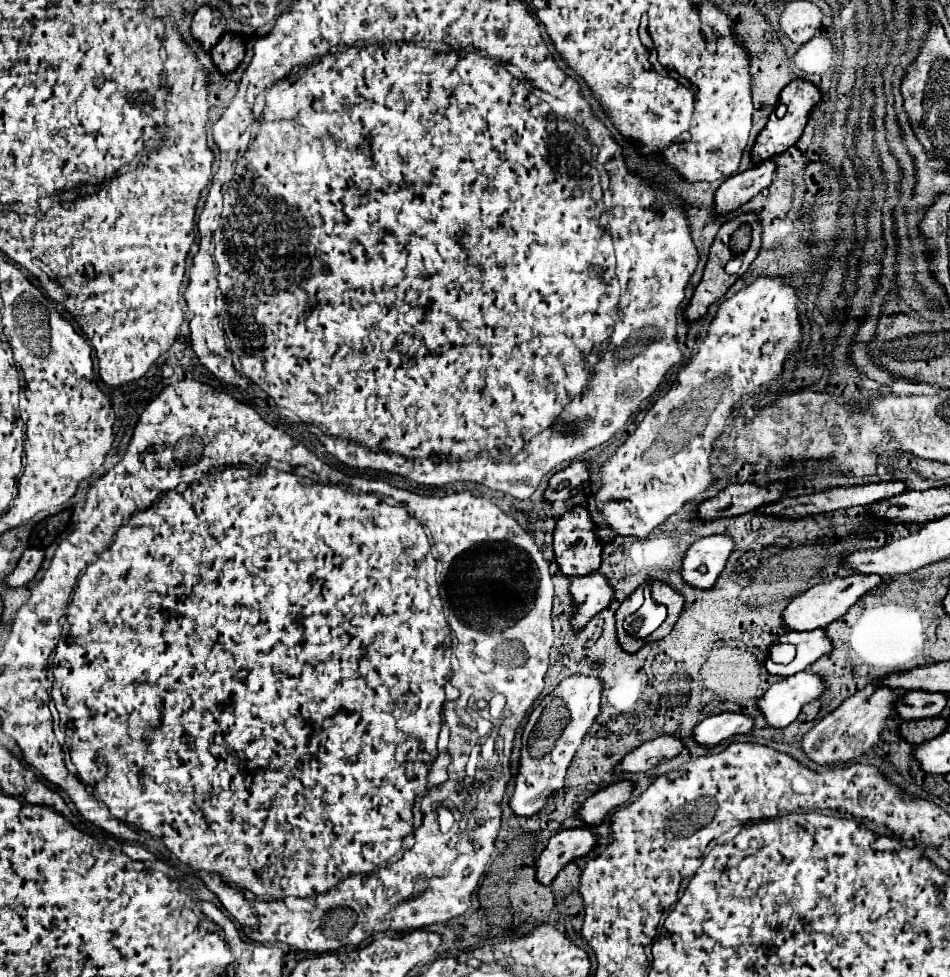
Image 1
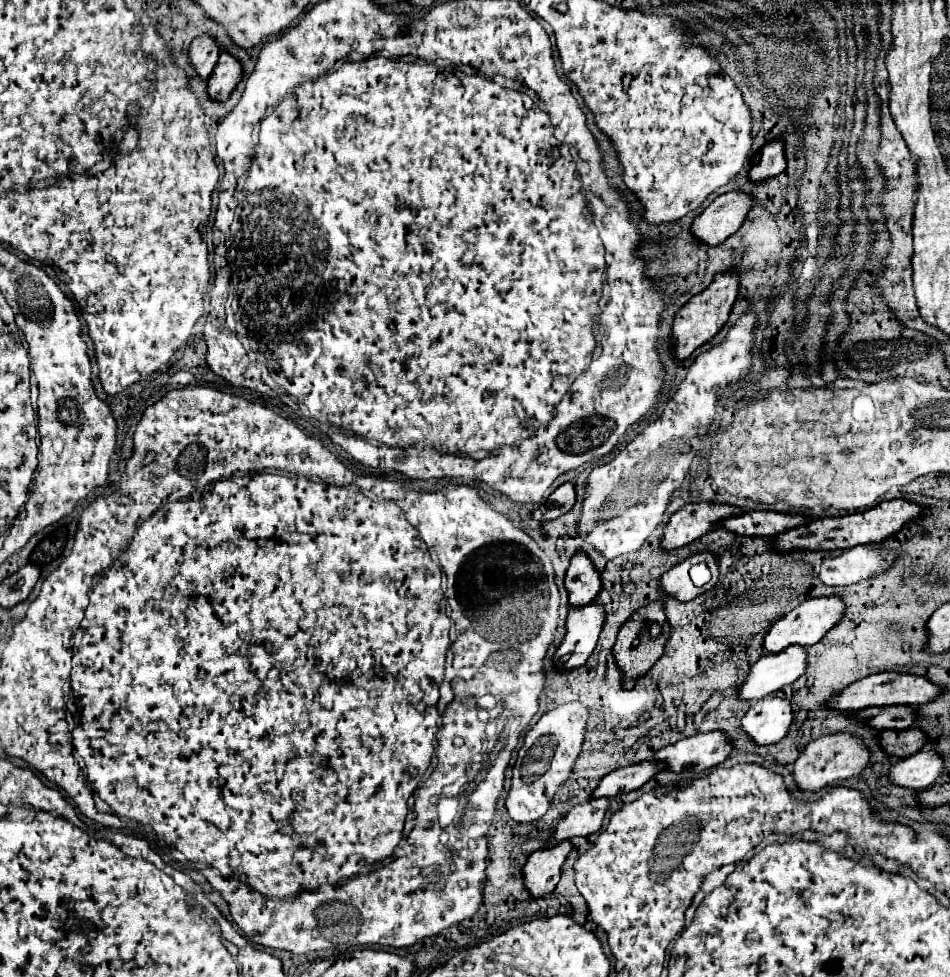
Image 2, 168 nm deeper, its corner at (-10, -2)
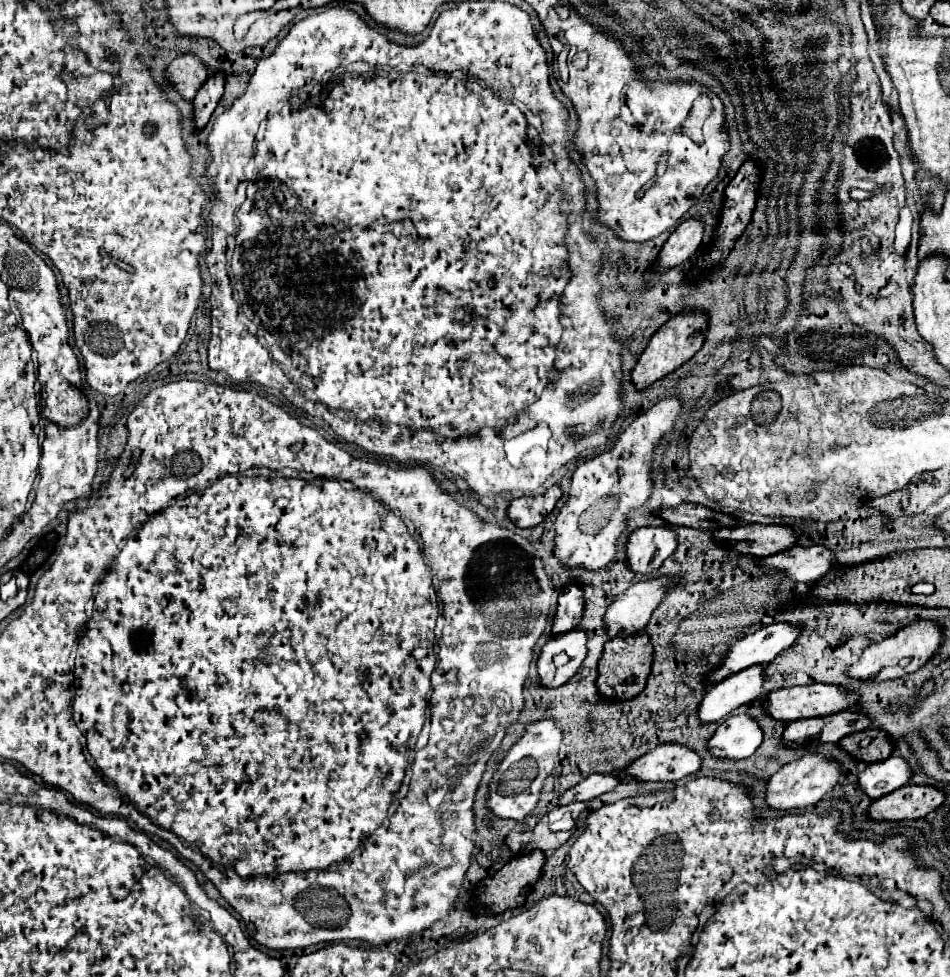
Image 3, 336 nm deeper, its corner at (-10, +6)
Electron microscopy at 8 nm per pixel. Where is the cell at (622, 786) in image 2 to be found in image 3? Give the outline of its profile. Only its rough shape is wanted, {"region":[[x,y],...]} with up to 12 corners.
{"region":[[590,775],[558,797],[558,805],[586,803],[620,785],[612,775]]}

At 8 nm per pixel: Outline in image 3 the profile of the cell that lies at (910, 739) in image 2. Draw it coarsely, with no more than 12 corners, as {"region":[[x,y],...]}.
{"region":[[864,729],[838,745],[856,761],[884,761],[892,743],[878,729]]}

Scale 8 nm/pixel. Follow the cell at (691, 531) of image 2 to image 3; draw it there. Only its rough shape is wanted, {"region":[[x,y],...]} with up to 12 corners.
{"region":[[664,527],[634,529],[626,541],[630,571],[650,575],[676,549]]}

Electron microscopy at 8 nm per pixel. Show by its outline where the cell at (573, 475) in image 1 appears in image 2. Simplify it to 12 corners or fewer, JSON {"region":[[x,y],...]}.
{"region":[[562,483],[544,505],[532,511],[536,521],[552,521],[576,503],[574,483]]}

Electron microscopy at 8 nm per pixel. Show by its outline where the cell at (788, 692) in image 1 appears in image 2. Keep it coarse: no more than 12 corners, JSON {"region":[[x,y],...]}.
{"region":[[768,695],[748,709],[742,729],[758,745],[782,741],[792,703]]}

